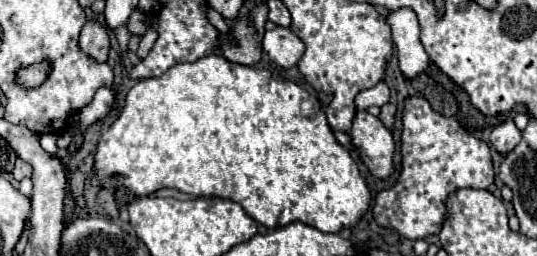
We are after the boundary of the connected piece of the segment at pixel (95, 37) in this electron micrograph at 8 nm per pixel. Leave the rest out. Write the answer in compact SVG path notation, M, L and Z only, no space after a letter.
M87 21L83 25L83 31L81 31L81 37L79 37L79 47L95 57L97 61L107 61L107 55L109 55L109 47L111 47L111 41L109 41L109 33L107 33L107 27L99 21Z

